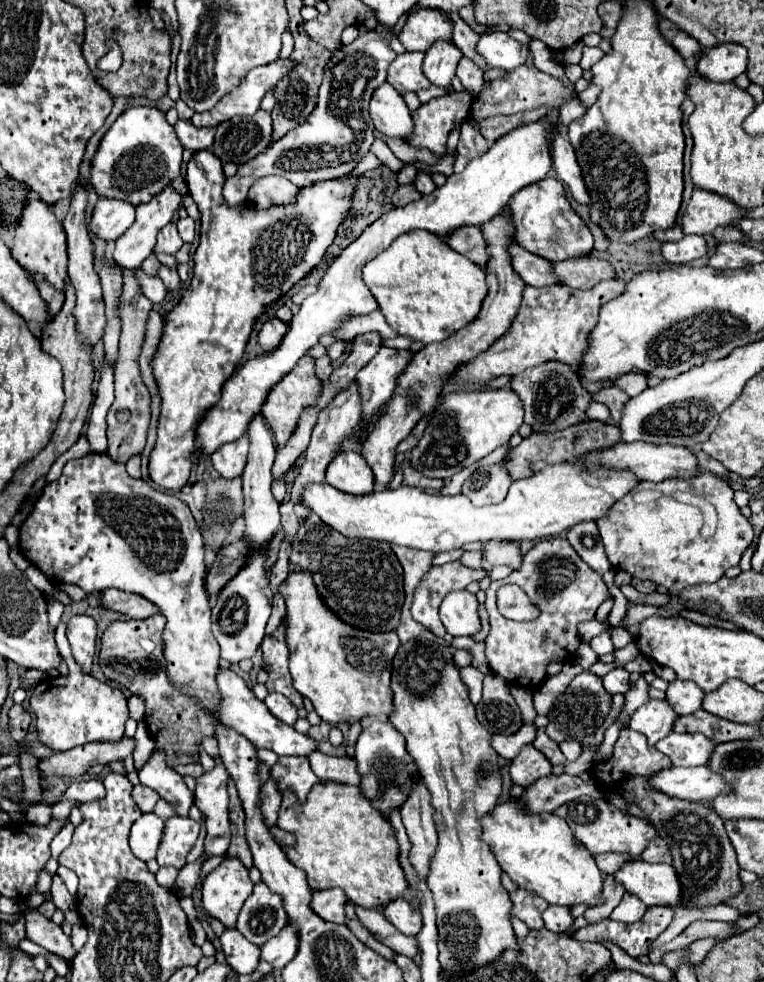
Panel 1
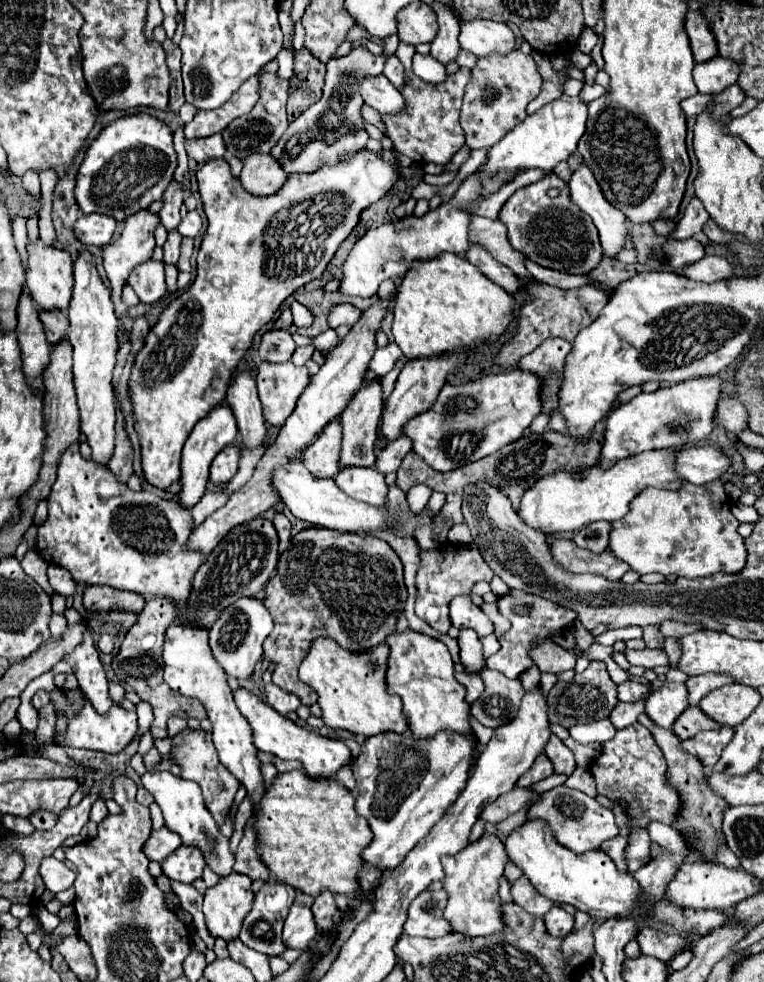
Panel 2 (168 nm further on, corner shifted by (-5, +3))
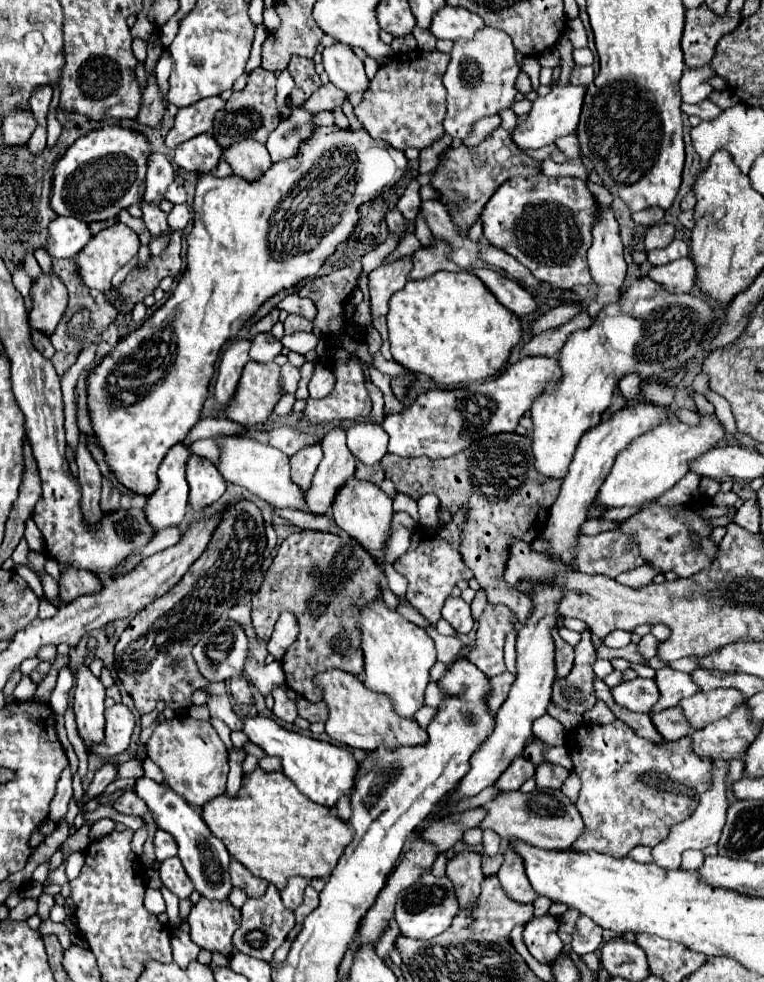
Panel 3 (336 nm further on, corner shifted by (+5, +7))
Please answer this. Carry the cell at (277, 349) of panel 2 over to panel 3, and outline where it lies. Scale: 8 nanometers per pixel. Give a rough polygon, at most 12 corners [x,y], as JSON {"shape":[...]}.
{"shape":[[273,333],[253,337],[249,357],[271,363],[281,353]]}

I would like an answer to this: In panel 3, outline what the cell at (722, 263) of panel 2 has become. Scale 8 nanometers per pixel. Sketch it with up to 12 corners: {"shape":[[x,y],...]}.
{"shape":[[689,257],[653,267],[649,277],[669,293],[695,287],[695,265]]}

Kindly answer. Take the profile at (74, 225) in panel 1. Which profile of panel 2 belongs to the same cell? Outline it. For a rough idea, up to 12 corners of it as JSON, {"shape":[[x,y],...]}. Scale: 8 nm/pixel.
{"shape":[[81,251],[67,339],[81,433],[107,465],[115,443],[117,317]]}

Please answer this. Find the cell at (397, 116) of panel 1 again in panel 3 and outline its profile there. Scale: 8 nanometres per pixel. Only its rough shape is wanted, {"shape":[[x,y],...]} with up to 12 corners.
{"shape":[[349,45],[323,49],[329,81],[345,93],[365,93],[363,61]]}

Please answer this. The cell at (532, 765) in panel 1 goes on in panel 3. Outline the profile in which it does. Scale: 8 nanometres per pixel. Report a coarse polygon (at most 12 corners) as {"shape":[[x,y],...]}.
{"shape":[[515,757],[493,787],[517,791],[533,775],[535,765]]}

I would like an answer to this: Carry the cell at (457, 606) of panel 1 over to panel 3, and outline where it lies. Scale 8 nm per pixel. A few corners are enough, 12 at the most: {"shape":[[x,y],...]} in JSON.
{"shape":[[449,597],[443,619],[457,633],[473,629],[469,605],[461,597]]}

